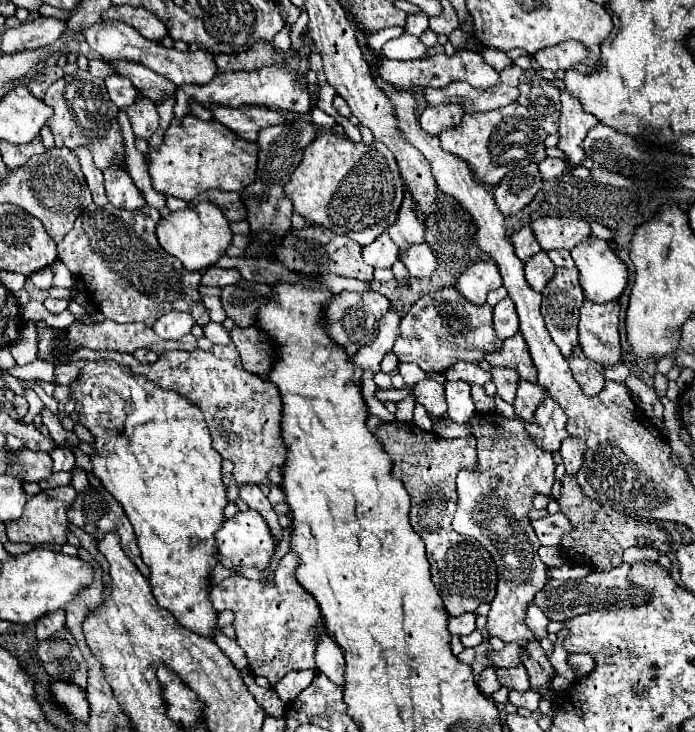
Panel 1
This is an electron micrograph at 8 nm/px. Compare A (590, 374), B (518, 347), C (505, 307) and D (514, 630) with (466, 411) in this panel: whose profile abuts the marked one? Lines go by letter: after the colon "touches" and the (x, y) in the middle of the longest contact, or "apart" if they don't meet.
A: apart
B: apart
C: apart
D: touches (470, 416)

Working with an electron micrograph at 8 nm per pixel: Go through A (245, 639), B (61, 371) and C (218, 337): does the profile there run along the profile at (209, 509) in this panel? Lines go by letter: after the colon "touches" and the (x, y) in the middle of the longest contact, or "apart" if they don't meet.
A: touches (210, 601)
B: touches (74, 378)
C: apart

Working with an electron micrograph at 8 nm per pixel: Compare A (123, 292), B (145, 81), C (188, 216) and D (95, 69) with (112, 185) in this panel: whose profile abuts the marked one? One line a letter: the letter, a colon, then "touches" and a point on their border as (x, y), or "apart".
A: touches (124, 208)
B: apart
C: apart
D: apart

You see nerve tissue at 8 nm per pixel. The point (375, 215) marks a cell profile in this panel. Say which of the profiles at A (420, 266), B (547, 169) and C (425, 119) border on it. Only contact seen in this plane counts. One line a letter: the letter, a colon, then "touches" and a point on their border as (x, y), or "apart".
A: apart
B: apart
C: apart

